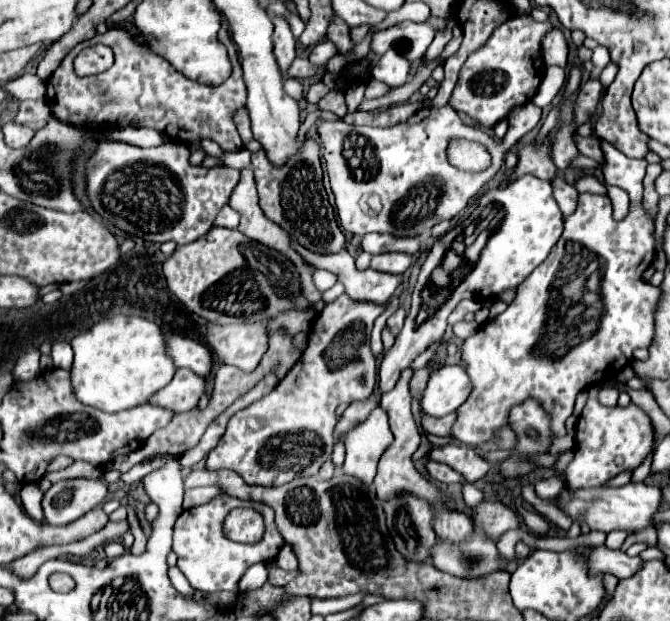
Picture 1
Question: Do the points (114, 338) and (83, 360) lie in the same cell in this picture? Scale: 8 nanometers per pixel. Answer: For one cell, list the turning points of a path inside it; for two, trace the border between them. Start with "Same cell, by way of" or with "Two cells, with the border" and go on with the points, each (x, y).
Same cell, by way of (106, 359)

